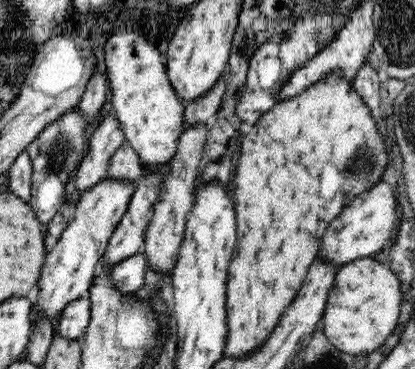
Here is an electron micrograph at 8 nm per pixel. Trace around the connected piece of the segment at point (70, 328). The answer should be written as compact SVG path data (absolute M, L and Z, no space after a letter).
M87 296L67 305L56 319L56 333L67 339L77 339L85 333L90 320L91 303Z

